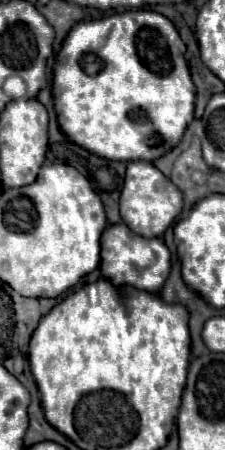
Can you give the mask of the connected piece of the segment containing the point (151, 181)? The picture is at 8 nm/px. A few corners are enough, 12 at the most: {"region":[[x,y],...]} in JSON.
{"region":[[128,162],[120,216],[162,238],[182,192],[152,162]]}

